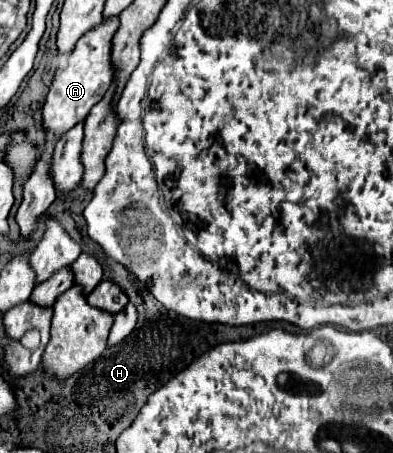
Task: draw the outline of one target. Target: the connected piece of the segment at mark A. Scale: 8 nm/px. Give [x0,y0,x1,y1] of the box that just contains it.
[42,19,118,139]

